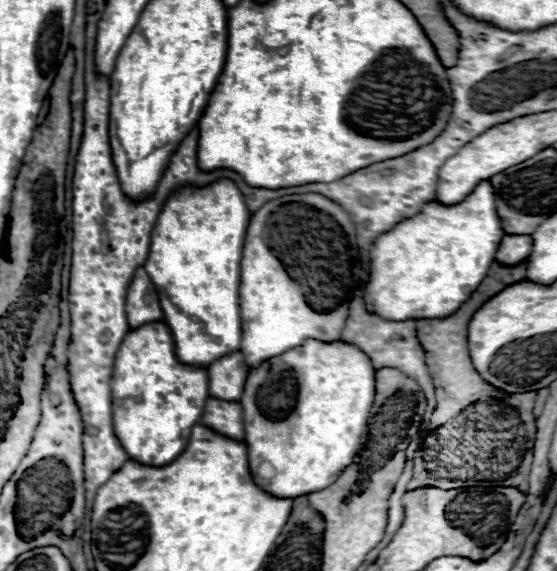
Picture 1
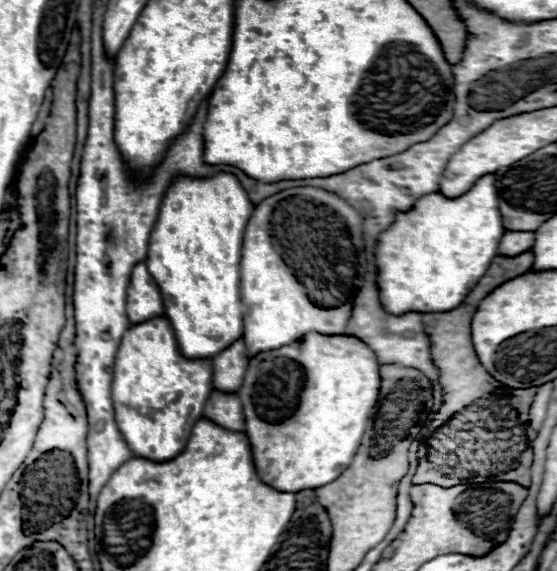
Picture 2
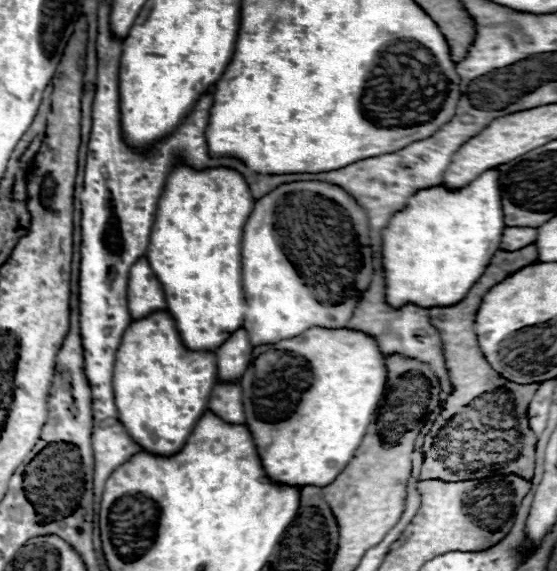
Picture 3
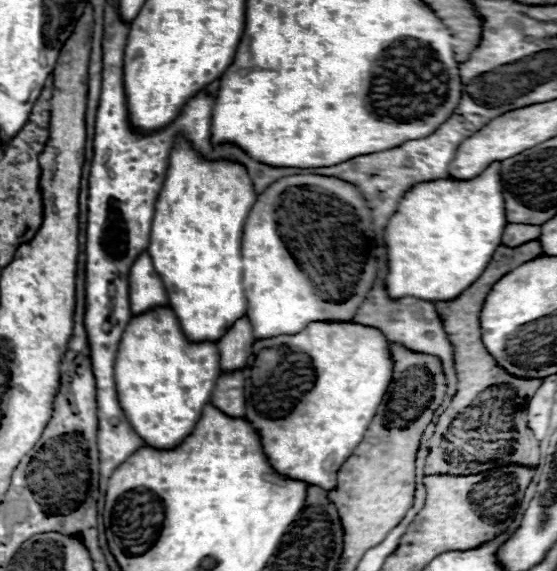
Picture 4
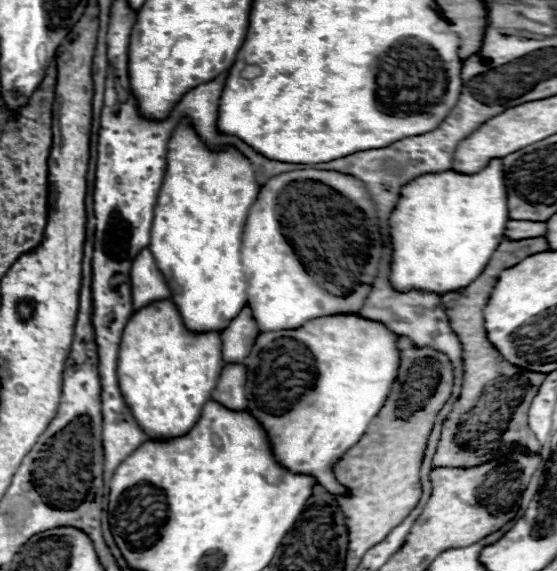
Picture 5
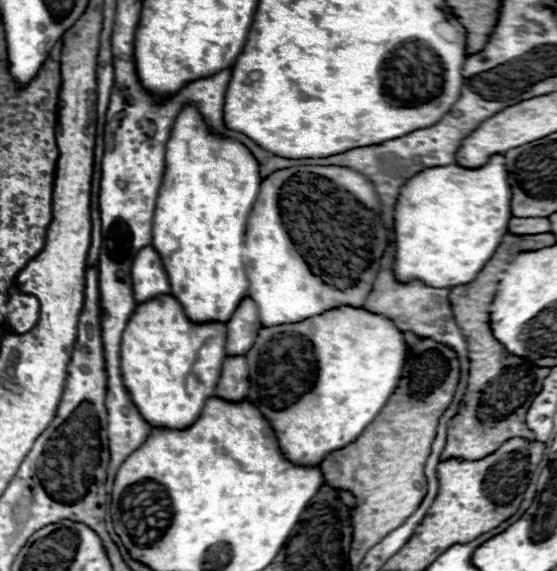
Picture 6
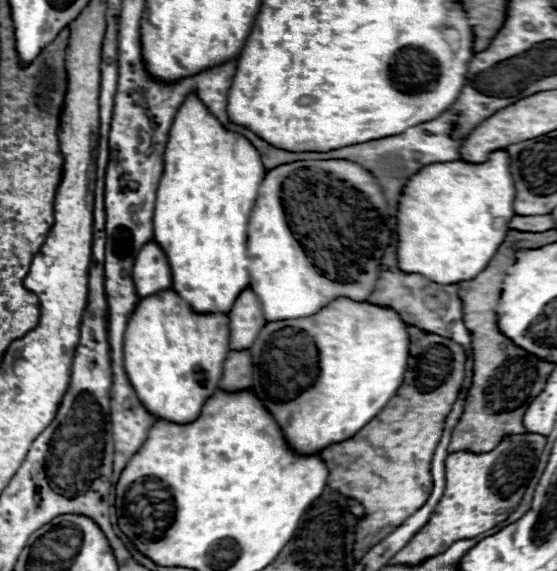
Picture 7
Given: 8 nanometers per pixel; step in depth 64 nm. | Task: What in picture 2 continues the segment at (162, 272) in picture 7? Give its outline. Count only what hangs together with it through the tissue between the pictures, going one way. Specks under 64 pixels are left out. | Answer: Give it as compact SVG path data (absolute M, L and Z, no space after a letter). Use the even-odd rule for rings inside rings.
M144 262L136 264L128 284L128 318L132 324L140 324L154 316L164 314L164 302L158 284L150 276Z

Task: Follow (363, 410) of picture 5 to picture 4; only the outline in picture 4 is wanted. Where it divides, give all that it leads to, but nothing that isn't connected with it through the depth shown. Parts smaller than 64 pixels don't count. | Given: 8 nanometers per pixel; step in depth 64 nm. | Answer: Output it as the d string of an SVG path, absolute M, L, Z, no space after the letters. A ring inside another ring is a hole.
M312 322L312 324L308 324L308 328L304 328L298 334L280 334L280 336L256 340L256 344L252 346L252 356L248 356L248 362L246 362L246 370L250 370L250 380L246 380L246 390L244 390L246 392L246 418L260 432L262 448L264 448L270 464L284 476L304 480L308 484L320 484L320 488L324 488L324 490L334 490L336 488L338 468L352 454L356 444L360 444L368 424L372 422L372 416L376 414L376 410L380 406L380 400L384 398L384 392L388 390L388 384L392 380L392 368L394 368L394 360L390 356L390 344L388 344L386 336L378 328L364 326L364 324L354 324L354 322Z

